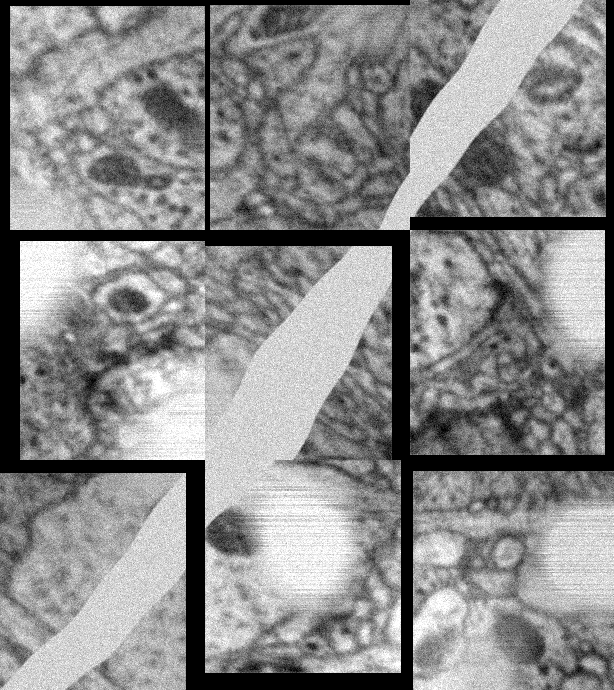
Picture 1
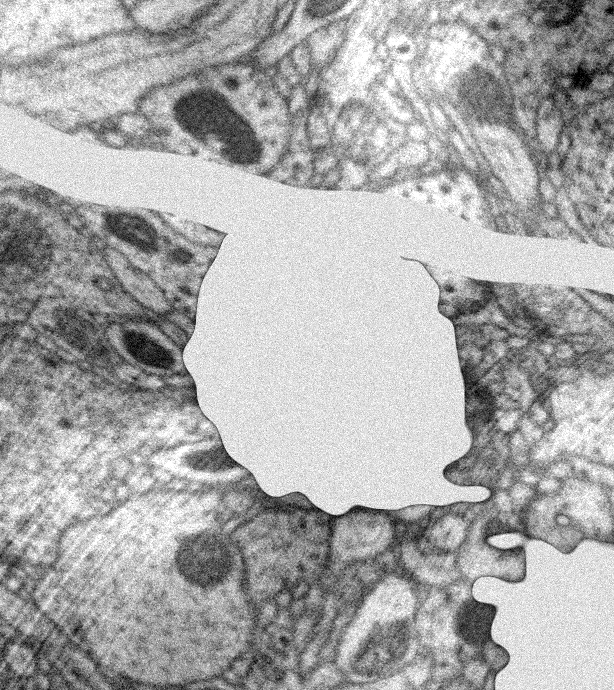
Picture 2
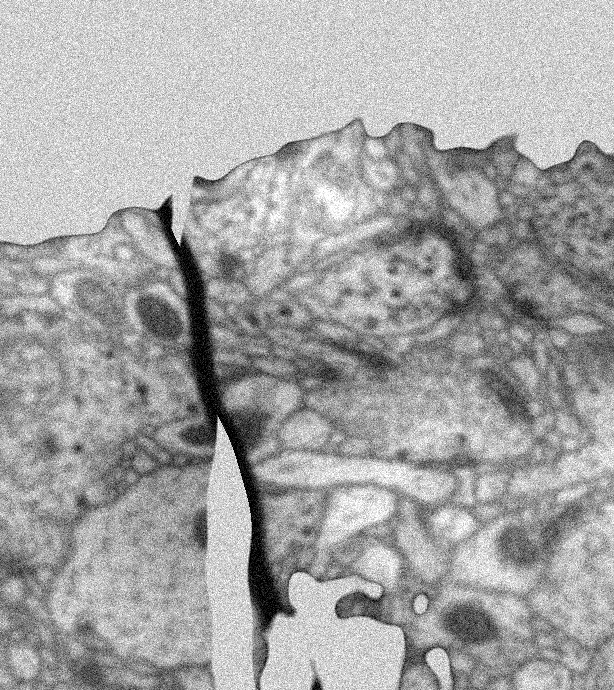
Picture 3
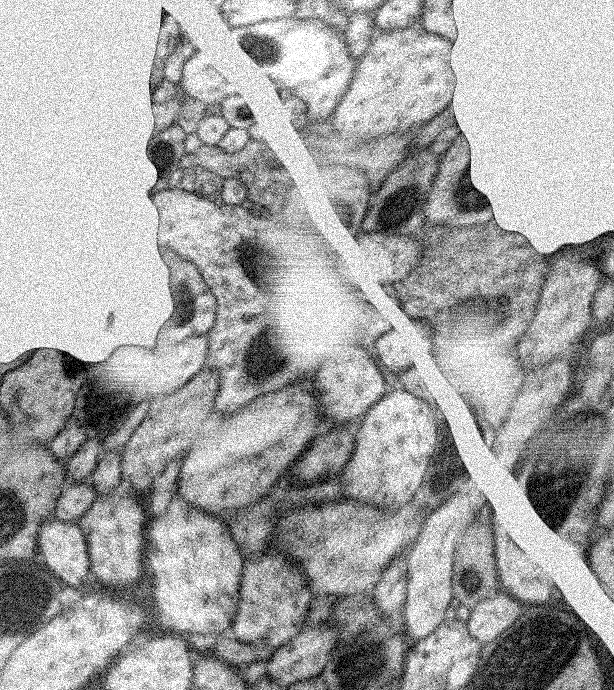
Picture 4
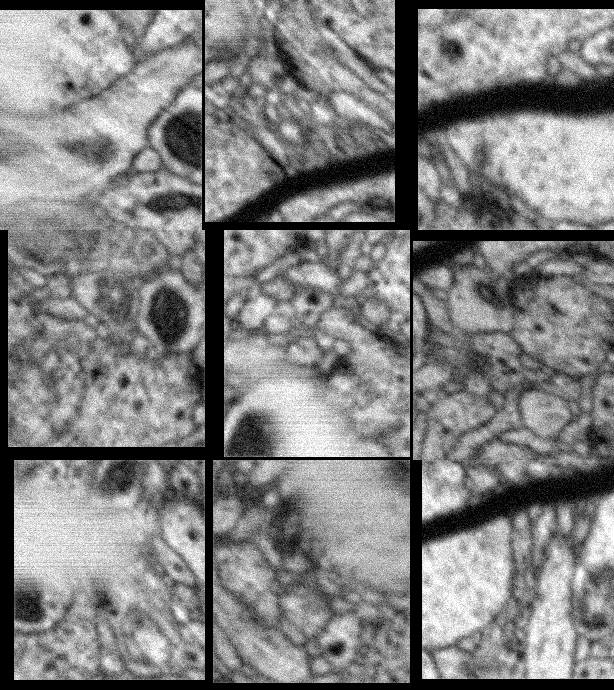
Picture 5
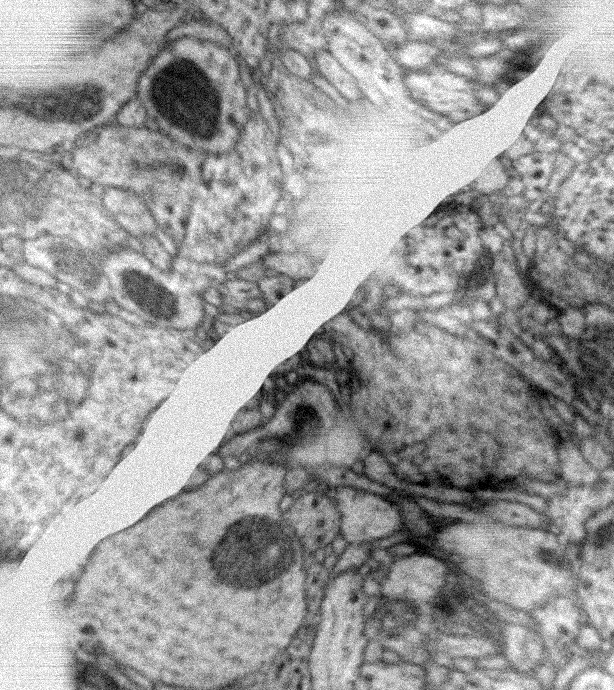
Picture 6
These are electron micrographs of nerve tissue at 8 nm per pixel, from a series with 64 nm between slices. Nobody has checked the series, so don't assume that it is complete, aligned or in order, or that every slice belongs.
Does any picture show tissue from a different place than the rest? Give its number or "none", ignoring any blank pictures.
4

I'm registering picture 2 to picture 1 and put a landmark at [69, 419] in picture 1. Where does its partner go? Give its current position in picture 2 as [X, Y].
[78, 448]

